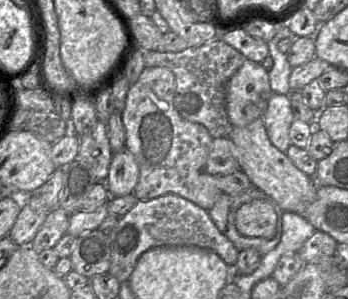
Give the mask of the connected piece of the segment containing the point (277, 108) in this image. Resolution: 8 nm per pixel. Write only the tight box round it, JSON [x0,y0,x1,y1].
[262,94,294,153]

